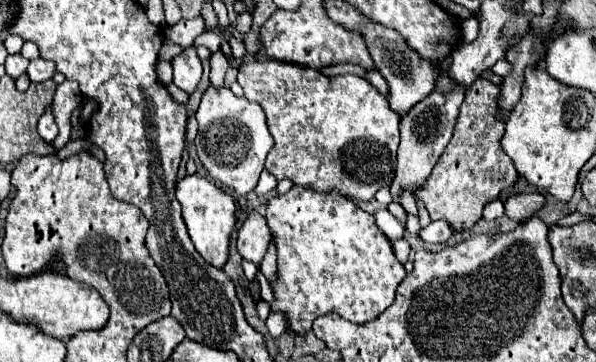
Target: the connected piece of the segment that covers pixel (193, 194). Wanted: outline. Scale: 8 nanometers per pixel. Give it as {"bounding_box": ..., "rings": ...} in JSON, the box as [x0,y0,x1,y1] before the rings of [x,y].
{"bounding_box":[176,174,236,268],"rings":[[[198,174],[186,176],[176,184],[176,198],[182,204],[182,216],[194,248],[210,266],[222,268],[230,256],[230,236],[236,226],[236,200]]]}

